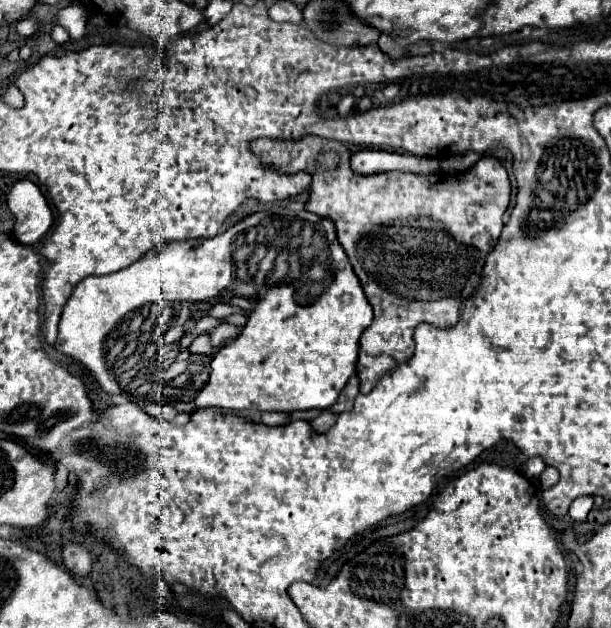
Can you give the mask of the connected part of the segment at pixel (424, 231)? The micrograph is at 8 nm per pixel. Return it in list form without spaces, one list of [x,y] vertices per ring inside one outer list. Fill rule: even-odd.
[[[307,134],[299,140],[277,140],[277,138],[259,138],[253,142],[253,152],[267,164],[273,164],[279,170],[311,170],[313,184],[309,190],[307,210],[329,216],[337,226],[337,238],[343,250],[347,252],[351,266],[361,280],[363,292],[373,306],[373,322],[363,330],[359,338],[359,360],[357,376],[361,380],[361,392],[367,394],[373,390],[375,382],[395,370],[399,364],[407,362],[413,356],[413,328],[419,322],[429,322],[439,328],[453,328],[459,320],[459,306],[471,292],[479,286],[485,256],[495,248],[503,232],[503,214],[511,202],[511,182],[507,170],[499,158],[481,158],[475,166],[465,172],[451,174],[407,174],[407,172],[383,172],[383,174],[357,174],[349,164],[349,148],[341,142],[327,140],[321,136]],[[337,152],[339,166],[333,170],[319,170],[317,156]]]

